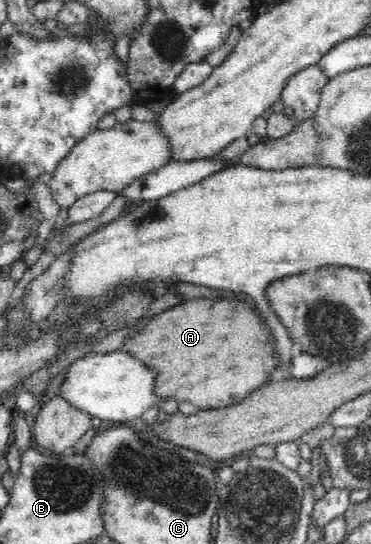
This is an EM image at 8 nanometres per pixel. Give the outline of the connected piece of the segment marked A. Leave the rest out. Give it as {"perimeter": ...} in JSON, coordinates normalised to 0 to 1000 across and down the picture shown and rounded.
{"perimeter":[[[542,546],[488,553],[404,583],[380,603],[337,621],[318,643],[348,649],[391,675],[418,682],[412,726],[423,726],[423,733],[515,739],[542,756],[639,743],[687,713],[749,693],[752,660],[725,601],[687,570],[636,550]]]}

